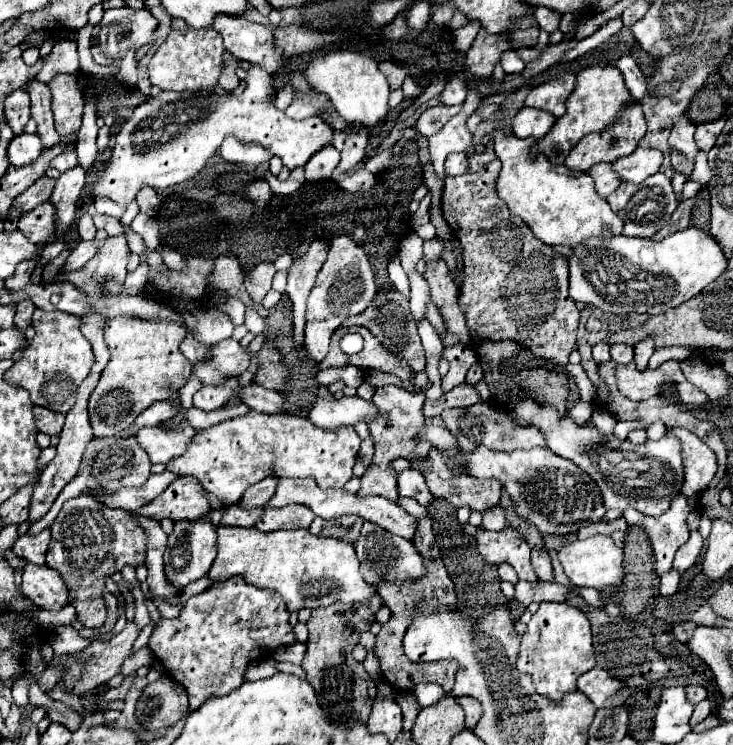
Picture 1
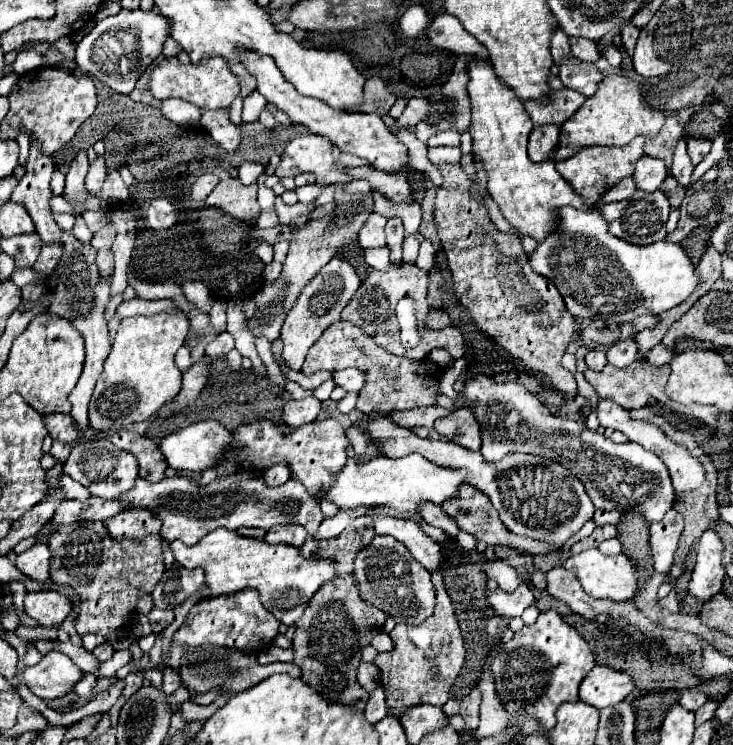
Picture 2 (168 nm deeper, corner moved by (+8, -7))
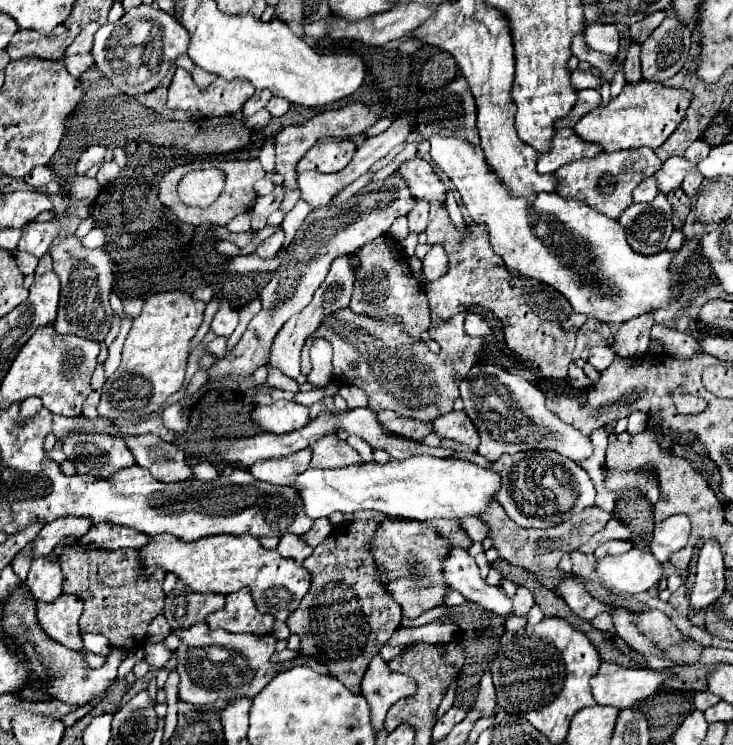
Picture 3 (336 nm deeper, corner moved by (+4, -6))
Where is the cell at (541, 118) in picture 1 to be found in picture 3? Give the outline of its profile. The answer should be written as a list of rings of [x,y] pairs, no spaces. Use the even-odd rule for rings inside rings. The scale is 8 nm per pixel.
[[[557,129],[551,139],[551,149],[547,153],[539,153],[537,159],[537,171],[539,173],[553,173],[565,163],[583,159],[583,157],[595,157],[601,149],[595,143],[587,143],[575,135],[573,129]]]

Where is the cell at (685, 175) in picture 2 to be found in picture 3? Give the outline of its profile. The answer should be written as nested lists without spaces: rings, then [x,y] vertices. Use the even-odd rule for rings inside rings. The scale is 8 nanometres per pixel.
[[[693,169],[693,171],[691,171],[691,173],[687,173],[687,177],[683,179],[681,189],[683,189],[689,197],[693,197],[693,195],[697,193],[697,189],[699,189],[701,181],[703,181],[703,175],[701,175],[701,173],[695,173],[695,169]]]

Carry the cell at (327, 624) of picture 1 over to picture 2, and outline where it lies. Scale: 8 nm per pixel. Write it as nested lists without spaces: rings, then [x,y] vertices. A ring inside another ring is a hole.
[[[359,516],[349,524],[347,530],[343,530],[339,536],[331,540],[315,540],[313,536],[307,536],[307,542],[301,548],[303,558],[311,560],[333,560],[335,566],[335,578],[327,584],[323,584],[313,598],[307,602],[307,608],[299,622],[295,622],[295,636],[293,636],[293,652],[295,652],[295,664],[301,668],[303,682],[309,682],[323,698],[331,702],[343,702],[349,706],[365,708],[365,702],[369,700],[369,694],[359,686],[355,672],[361,664],[361,648],[369,646],[373,636],[377,636],[383,630],[383,624],[387,620],[387,614],[373,604],[365,602],[359,596],[357,580],[353,574],[353,560],[357,552],[371,544],[375,538],[373,530],[373,518],[371,516]]]

